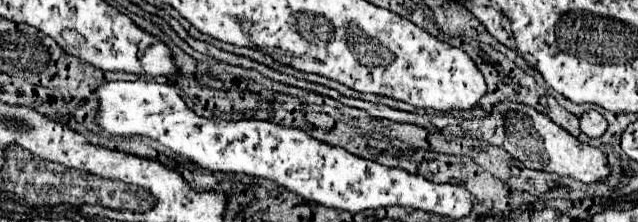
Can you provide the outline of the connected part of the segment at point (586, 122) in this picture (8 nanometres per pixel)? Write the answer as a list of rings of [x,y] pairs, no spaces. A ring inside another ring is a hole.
[[[590,110],[584,116],[580,116],[580,130],[590,138],[600,138],[606,132],[606,128],[608,128],[606,118],[596,110]]]

